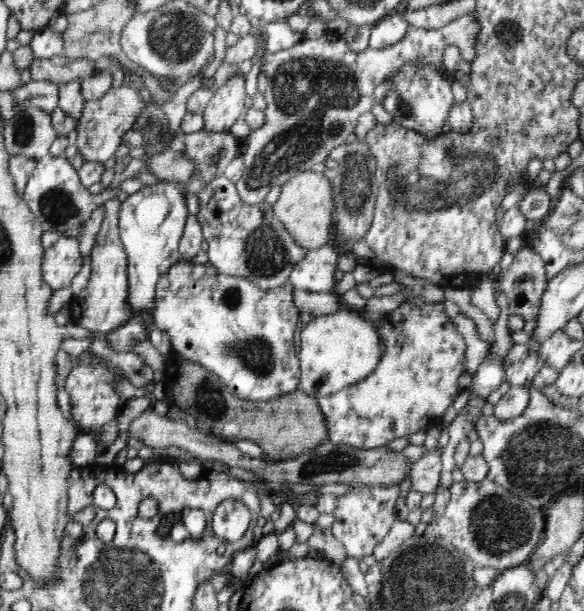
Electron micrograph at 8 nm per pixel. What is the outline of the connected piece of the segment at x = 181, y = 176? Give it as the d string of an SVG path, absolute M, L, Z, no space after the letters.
M167 150L146 160L150 172L160 179L187 183L195 173L196 163L181 152Z

